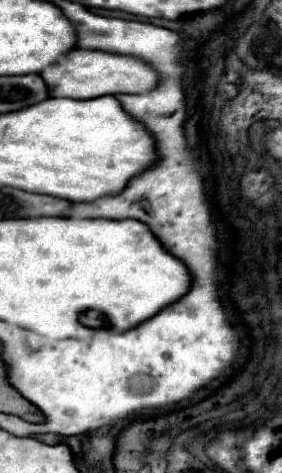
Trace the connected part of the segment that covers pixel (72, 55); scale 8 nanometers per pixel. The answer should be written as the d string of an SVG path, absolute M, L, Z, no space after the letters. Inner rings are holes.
M81 48L69 50L67 54L63 54L63 58L59 58L59 62L55 62L55 66L47 66L41 78L47 82L51 96L65 96L75 100L89 100L105 94L143 94L153 90L159 82L159 74L139 58Z

